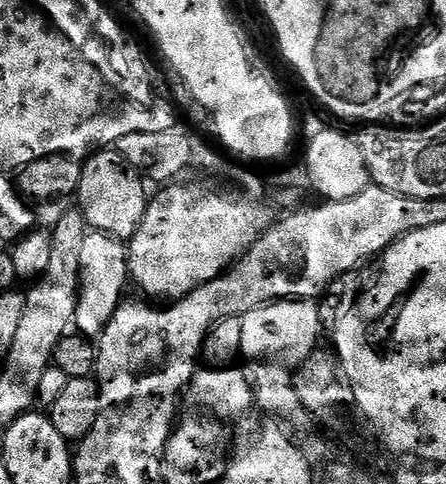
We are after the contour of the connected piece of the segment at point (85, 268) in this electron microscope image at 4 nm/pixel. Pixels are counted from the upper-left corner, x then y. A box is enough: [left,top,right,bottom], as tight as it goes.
[75,231,131,339]

